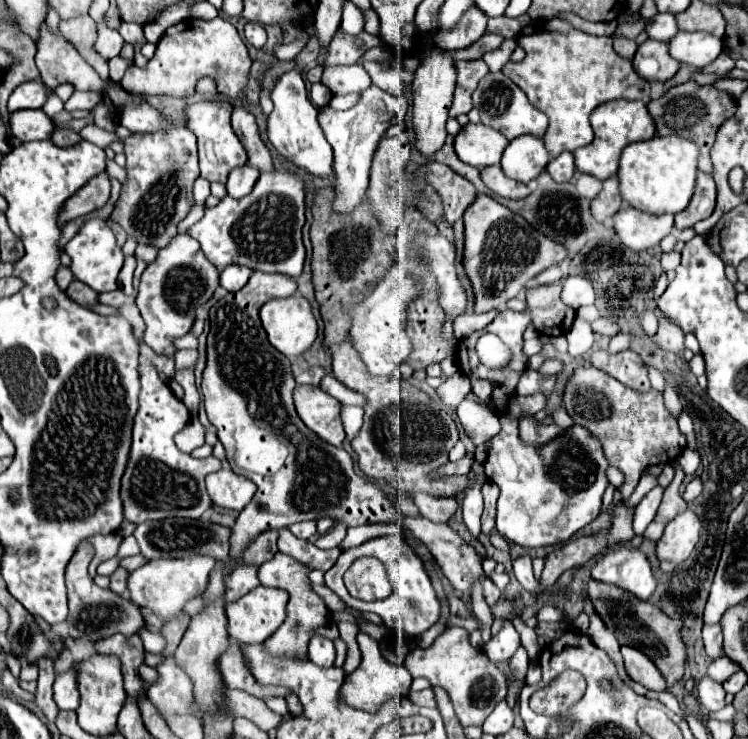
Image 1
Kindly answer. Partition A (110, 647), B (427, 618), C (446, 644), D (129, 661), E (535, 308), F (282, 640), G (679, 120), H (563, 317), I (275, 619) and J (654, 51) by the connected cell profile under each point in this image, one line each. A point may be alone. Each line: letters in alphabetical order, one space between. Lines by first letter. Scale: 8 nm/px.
A D
B
C
E H
F
G
I
J

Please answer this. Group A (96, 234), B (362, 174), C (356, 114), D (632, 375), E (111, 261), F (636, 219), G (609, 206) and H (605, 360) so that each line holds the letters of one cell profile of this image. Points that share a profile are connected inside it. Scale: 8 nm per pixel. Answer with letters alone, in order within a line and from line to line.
A E
B C
D H
F
G

